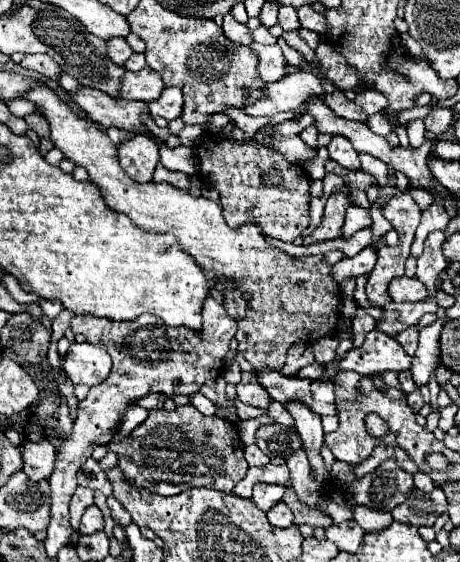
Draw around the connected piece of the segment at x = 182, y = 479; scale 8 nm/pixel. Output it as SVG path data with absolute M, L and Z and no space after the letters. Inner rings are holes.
M193 405L177 407L175 411L153 409L145 423L133 429L131 435L107 445L107 451L113 451L119 457L117 467L125 475L125 481L165 497L179 495L189 487L231 493L249 469L243 449L245 445L229 421L221 417L205 417Z

